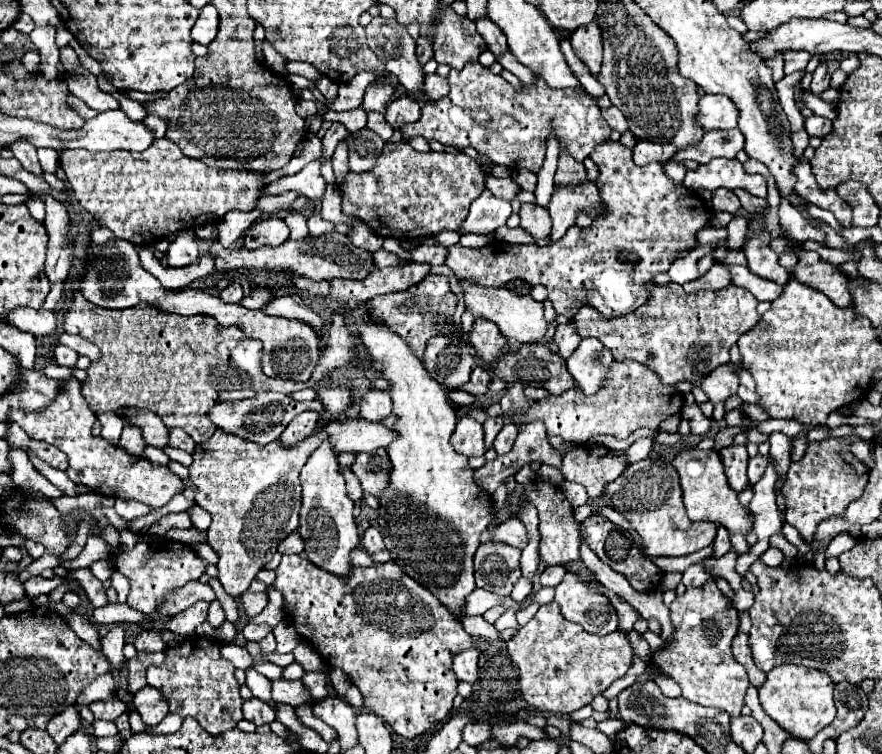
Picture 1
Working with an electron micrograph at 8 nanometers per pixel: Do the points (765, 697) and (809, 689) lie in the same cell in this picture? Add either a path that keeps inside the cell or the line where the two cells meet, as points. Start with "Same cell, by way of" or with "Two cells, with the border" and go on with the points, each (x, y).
Same cell, by way of (785, 696)

